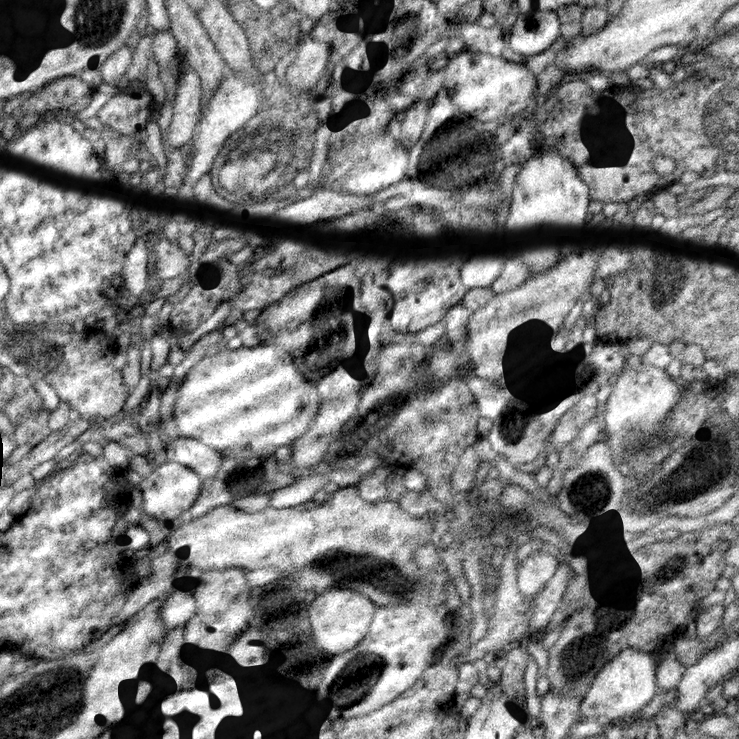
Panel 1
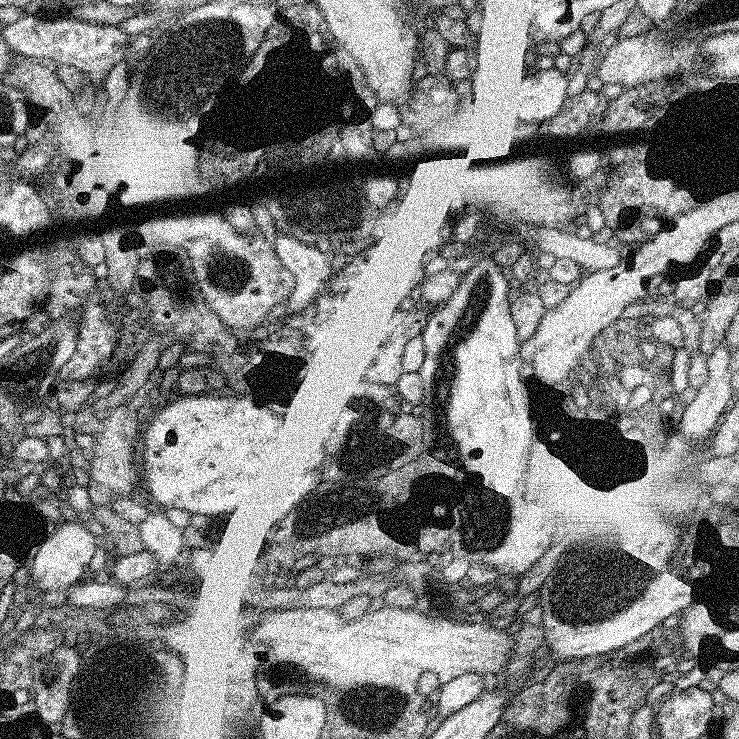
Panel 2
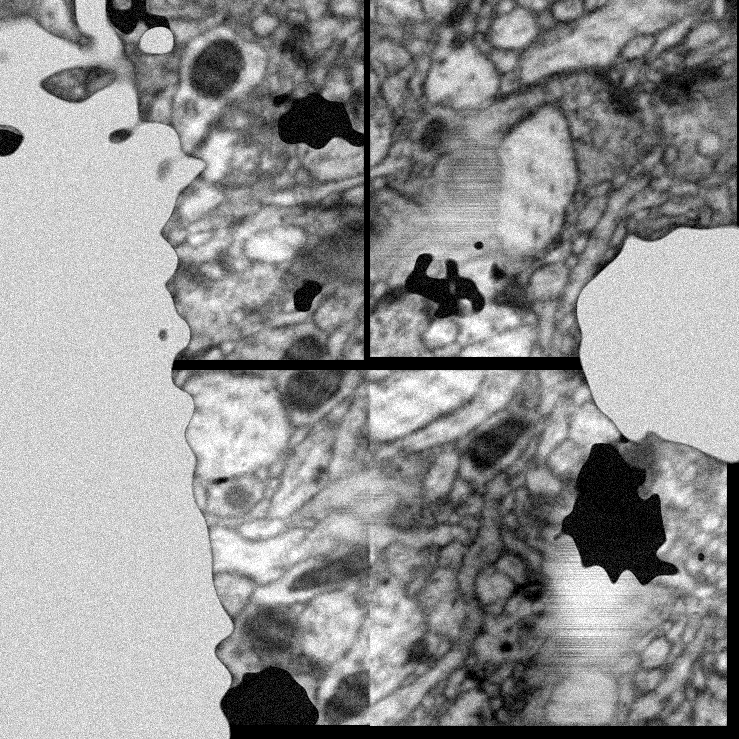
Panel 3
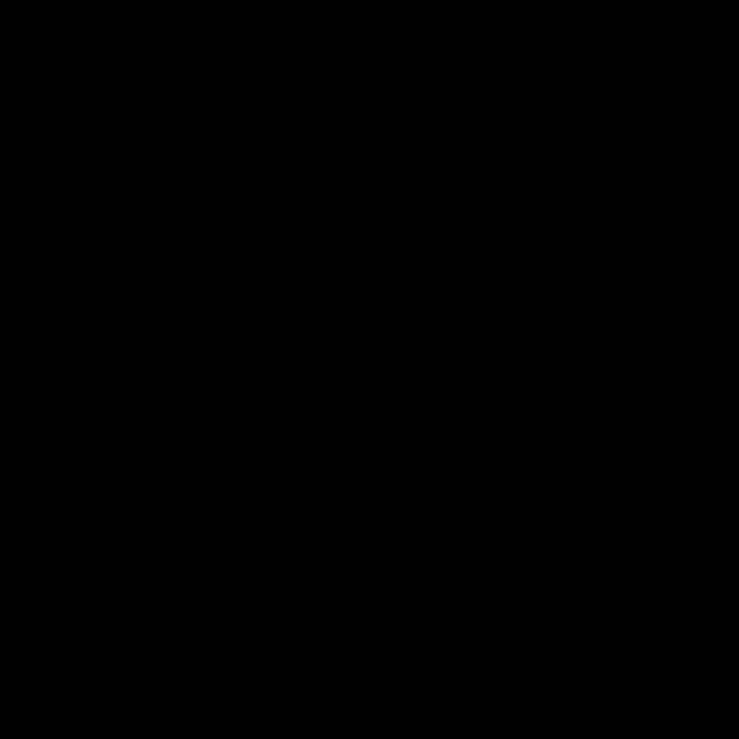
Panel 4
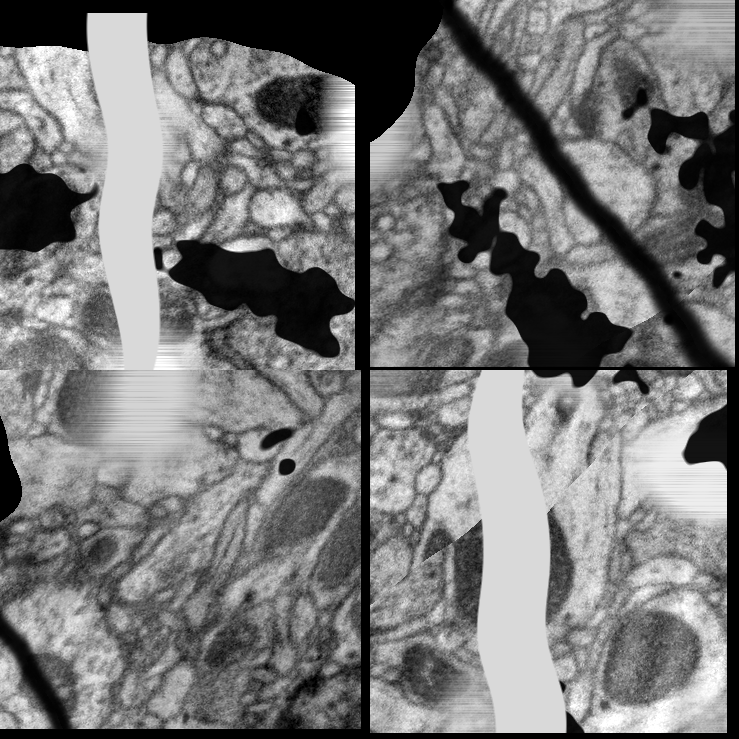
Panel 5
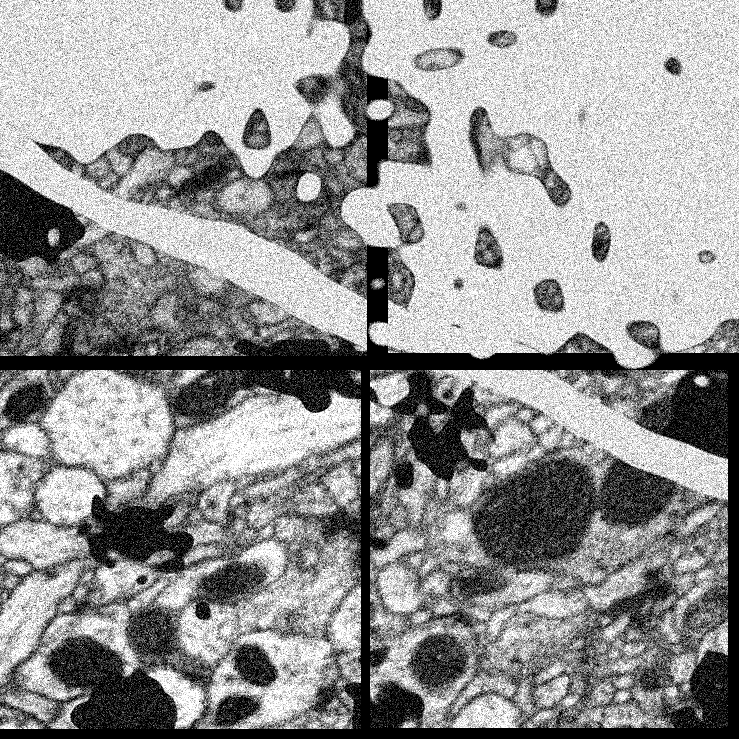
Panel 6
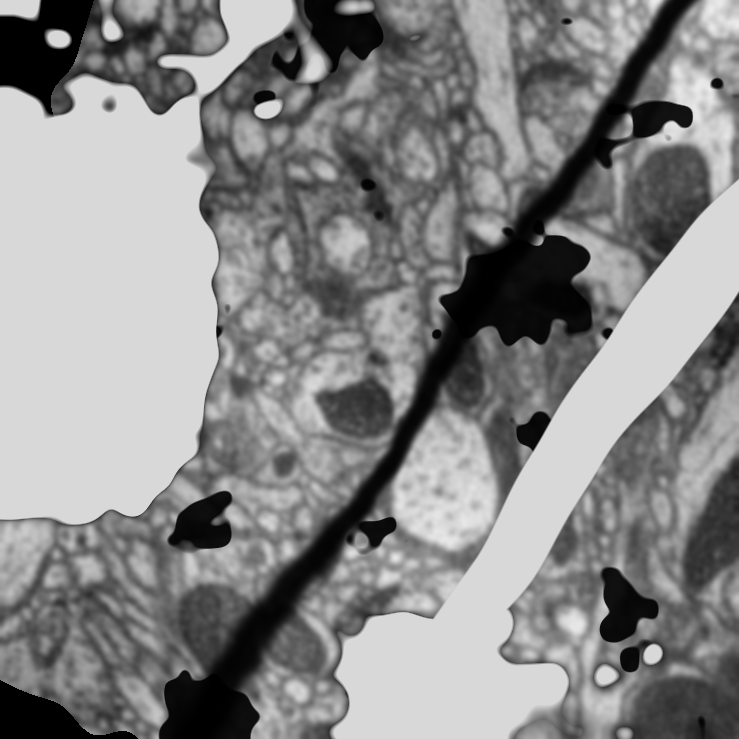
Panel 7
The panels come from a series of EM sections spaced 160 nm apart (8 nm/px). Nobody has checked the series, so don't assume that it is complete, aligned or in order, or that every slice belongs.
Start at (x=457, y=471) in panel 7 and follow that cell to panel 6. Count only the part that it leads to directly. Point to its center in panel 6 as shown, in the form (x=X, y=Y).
(x=103, y=419)

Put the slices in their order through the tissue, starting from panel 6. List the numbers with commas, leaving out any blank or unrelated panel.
6, 3, 1, 5, 2, 7

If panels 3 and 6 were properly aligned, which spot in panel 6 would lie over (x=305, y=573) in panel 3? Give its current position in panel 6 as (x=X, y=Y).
(x=187, y=585)

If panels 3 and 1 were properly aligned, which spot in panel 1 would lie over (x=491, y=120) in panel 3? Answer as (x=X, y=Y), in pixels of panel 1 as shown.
(x=503, y=135)

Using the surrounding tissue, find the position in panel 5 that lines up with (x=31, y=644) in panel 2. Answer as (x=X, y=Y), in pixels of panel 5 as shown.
(x=428, y=334)

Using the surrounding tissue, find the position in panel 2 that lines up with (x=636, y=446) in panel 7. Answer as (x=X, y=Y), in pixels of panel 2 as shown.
(x=382, y=584)

